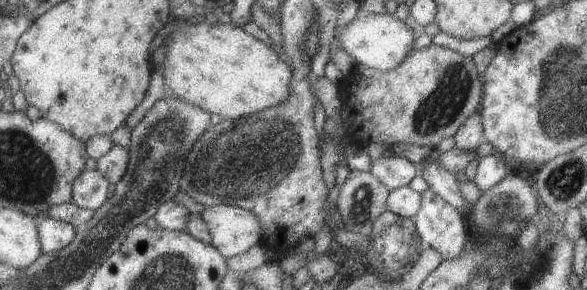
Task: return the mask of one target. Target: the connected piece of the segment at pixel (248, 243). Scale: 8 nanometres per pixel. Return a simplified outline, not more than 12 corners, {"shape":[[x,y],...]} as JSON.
{"shape":[[232,205],[205,207],[225,258],[263,245],[260,219]]}

